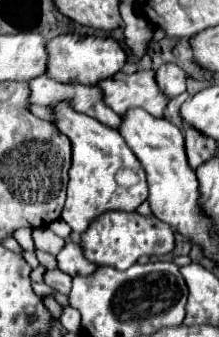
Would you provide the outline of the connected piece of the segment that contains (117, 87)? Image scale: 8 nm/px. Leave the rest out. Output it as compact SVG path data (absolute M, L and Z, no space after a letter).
M120 71L114 77L98 81L98 87L106 105L120 117L134 107L142 107L150 115L162 117L162 111L168 103L168 99L158 91L154 71L136 71L132 75Z

